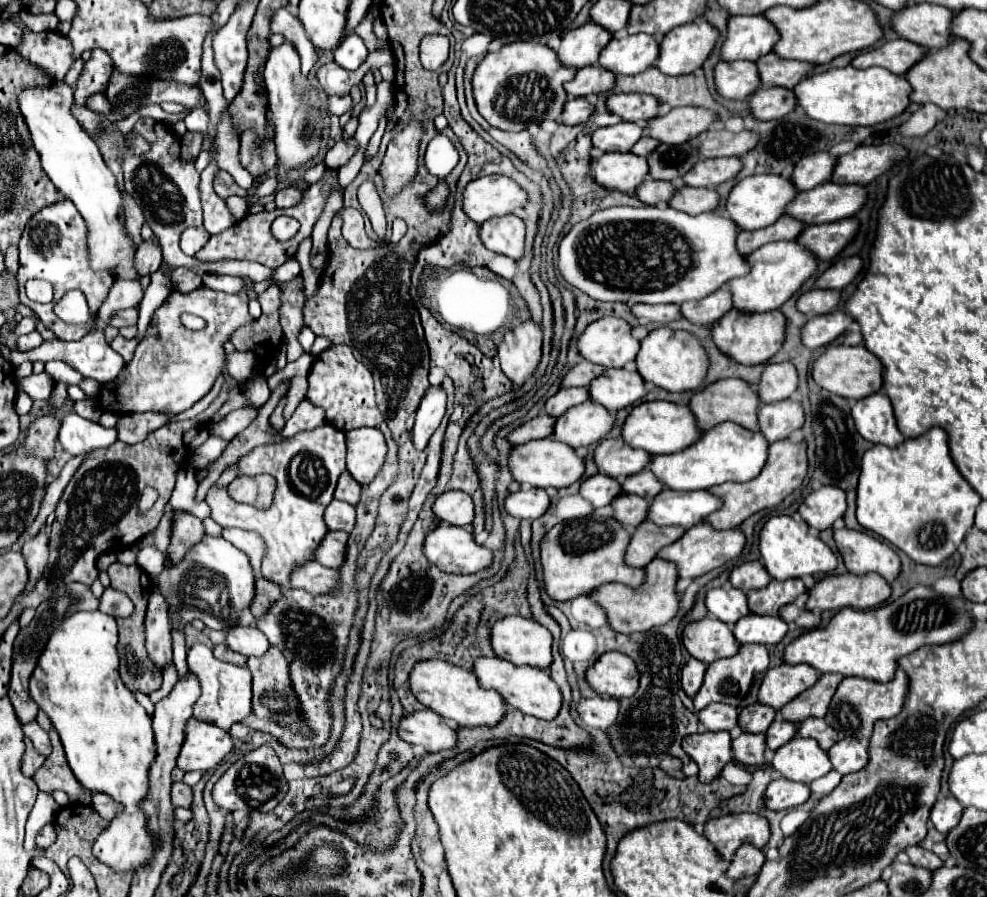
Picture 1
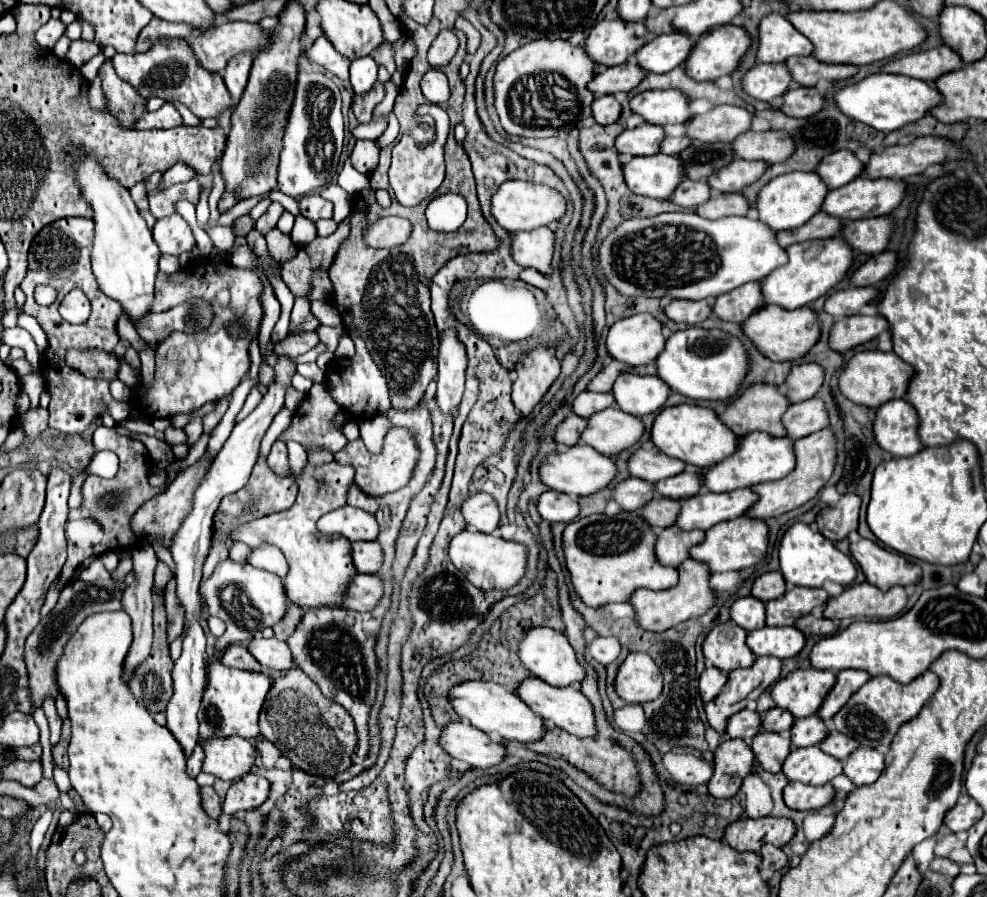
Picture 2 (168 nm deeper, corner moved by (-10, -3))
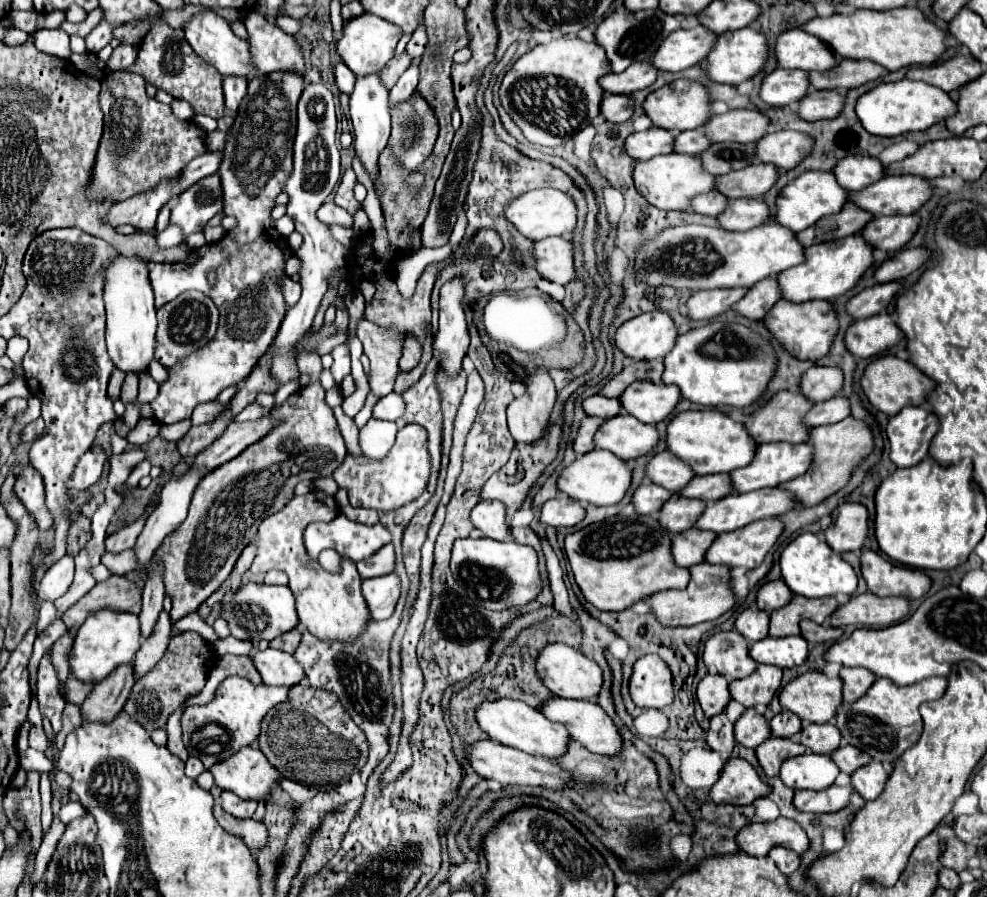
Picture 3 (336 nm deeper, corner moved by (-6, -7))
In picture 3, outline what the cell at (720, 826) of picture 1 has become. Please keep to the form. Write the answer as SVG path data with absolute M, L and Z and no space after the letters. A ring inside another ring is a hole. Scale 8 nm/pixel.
M778 817L768 823L750 823L736 835L736 845L740 851L756 857L768 855L772 847L786 847L798 855L808 849L808 837L804 829L790 819Z

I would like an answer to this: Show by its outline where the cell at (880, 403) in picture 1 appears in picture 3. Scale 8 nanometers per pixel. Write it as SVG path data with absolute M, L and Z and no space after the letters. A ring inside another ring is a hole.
M904 407L900 413L888 419L886 425L886 435L890 441L890 459L896 467L914 467L928 455L928 445L930 439L934 437L938 429L938 419L936 415L928 413L922 407Z

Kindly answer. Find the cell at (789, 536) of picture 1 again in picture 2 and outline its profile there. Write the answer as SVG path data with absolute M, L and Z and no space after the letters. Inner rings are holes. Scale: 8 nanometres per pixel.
M794 523L780 543L780 569L788 583L798 587L822 587L826 581L848 587L856 579L856 567L848 555L838 551L820 531L806 523Z

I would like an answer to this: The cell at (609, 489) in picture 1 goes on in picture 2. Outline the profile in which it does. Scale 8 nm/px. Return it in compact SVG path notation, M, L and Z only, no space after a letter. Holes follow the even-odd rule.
M630 477L616 485L612 497L622 505L624 511L638 511L654 497L654 485L644 479Z

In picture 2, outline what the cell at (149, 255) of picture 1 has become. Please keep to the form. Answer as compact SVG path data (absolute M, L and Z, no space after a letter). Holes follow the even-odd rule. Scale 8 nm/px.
M178 213L158 219L152 233L154 233L154 239L160 245L162 253L178 255L178 253L192 251L196 245L188 221L184 217L180 217Z

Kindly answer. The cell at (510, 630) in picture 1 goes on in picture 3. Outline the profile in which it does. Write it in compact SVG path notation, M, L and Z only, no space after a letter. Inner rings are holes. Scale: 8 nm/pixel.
M548 643L544 649L540 649L536 657L536 675L554 695L566 699L596 701L596 695L602 685L600 667L588 657L584 657L578 649L572 649L570 645L562 645L562 643Z

